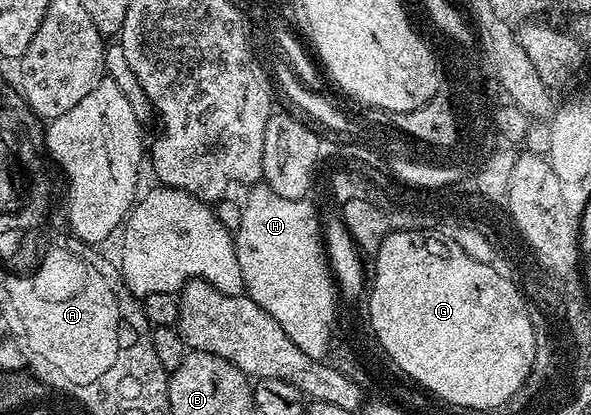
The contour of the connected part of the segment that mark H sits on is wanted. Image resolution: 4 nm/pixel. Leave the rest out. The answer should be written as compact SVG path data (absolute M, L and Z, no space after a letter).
M254 185L247 191L250 192L247 193L246 199L244 198L242 203L240 229L233 232L236 261L239 262L240 272L243 273L245 294L249 295L252 301L256 301L256 305L260 305L260 309L264 309L264 313L272 313L272 317L276 317L276 321L280 321L280 329L284 329L284 333L288 333L288 337L292 337L292 341L296 341L296 345L300 345L300 349L304 349L304 353L308 353L308 357L325 360L330 349L326 338L328 324L330 324L331 320L331 295L329 282L323 280L323 269L321 268L321 254L325 248L324 235L320 230L320 223L318 227L318 211L309 203L309 198L289 199L288 197L280 197L271 187L265 185Z

